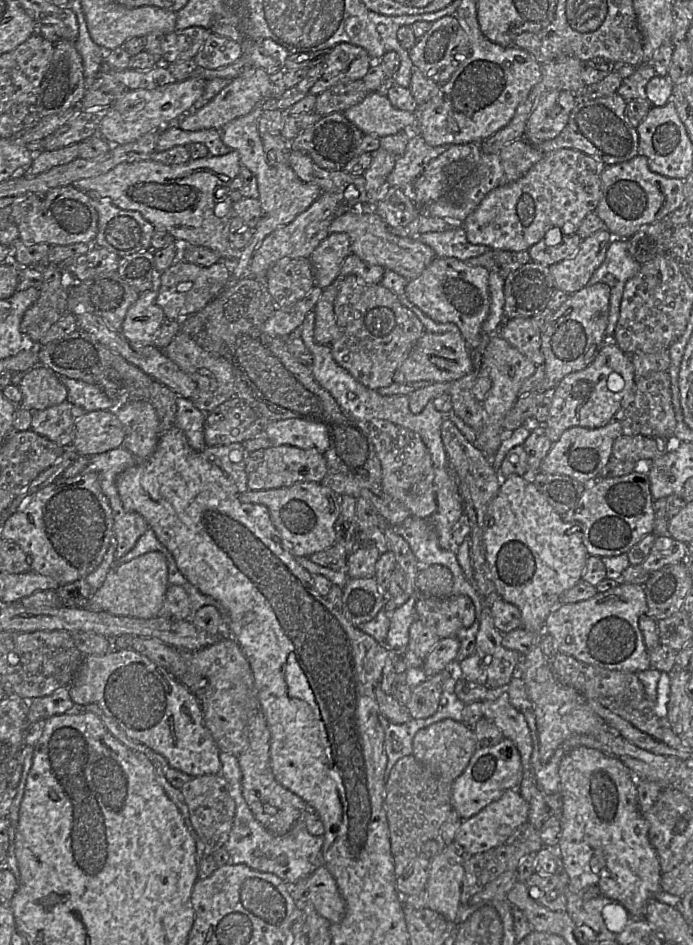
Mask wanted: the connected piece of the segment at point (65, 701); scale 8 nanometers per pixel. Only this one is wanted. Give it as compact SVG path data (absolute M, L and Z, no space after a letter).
M68 687L59 688L48 696L24 700L28 706L27 719L30 723L64 714L75 705L69 696Z

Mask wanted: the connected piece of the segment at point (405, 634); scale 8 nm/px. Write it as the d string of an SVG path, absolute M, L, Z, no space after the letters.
M414 593L402 606L390 613L390 626L386 636L386 644L391 649L405 649L409 642L409 629L418 619L415 605L419 593Z

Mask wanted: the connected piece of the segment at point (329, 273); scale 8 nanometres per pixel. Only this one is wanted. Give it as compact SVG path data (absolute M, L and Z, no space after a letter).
M346 233L329 234L309 257L315 286L327 288L338 276L342 263L351 254L350 238Z

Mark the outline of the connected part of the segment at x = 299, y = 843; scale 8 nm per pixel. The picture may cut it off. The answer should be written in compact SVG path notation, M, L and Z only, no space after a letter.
M220 751L219 758L222 763L220 773L229 783L230 796L236 804L233 826L229 838L223 846L230 855L230 863L246 864L252 869L275 874L288 885L297 883L324 865L323 836L315 836L309 833L302 818L284 835L275 836L269 833L254 817L243 797L242 772L238 756Z

